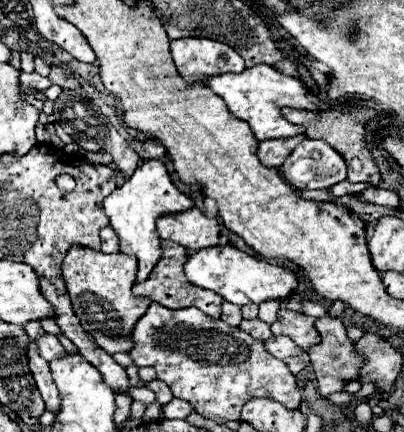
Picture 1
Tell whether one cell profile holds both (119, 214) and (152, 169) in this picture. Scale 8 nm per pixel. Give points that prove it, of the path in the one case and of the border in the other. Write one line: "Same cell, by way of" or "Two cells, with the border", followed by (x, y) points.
Same cell, by way of (135, 191)

